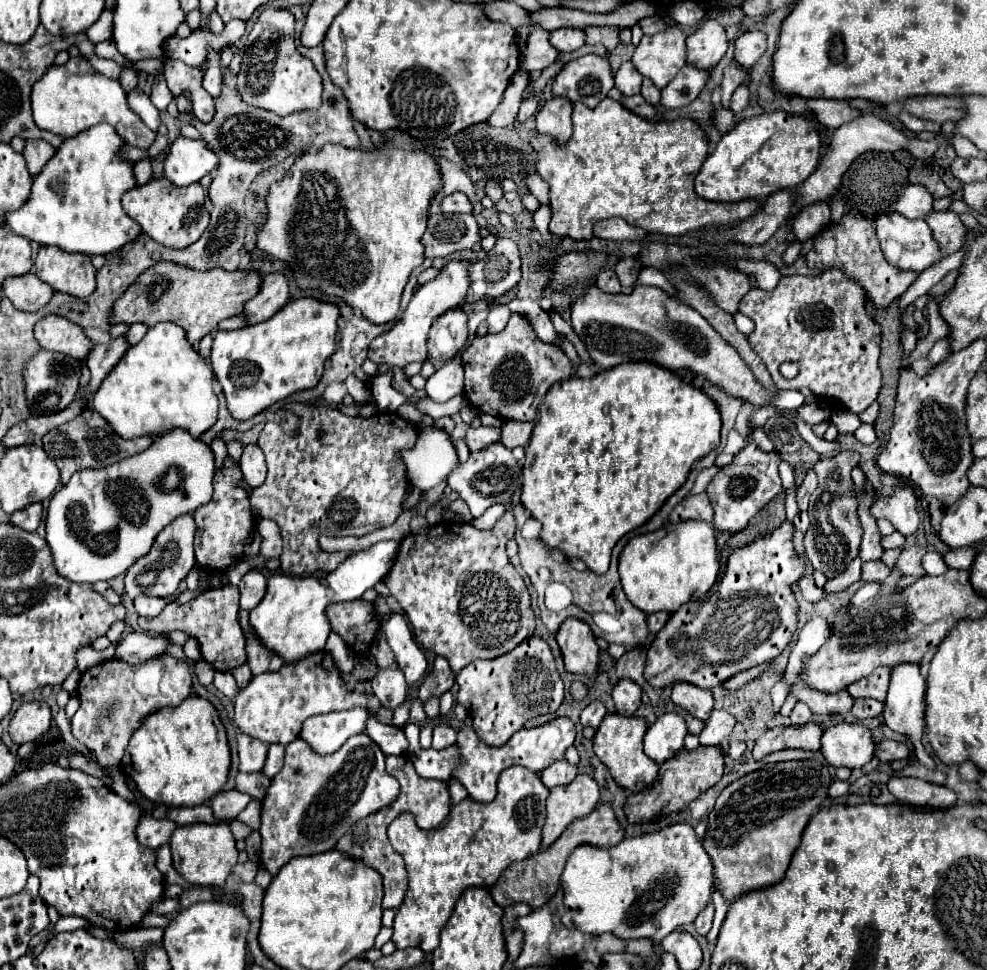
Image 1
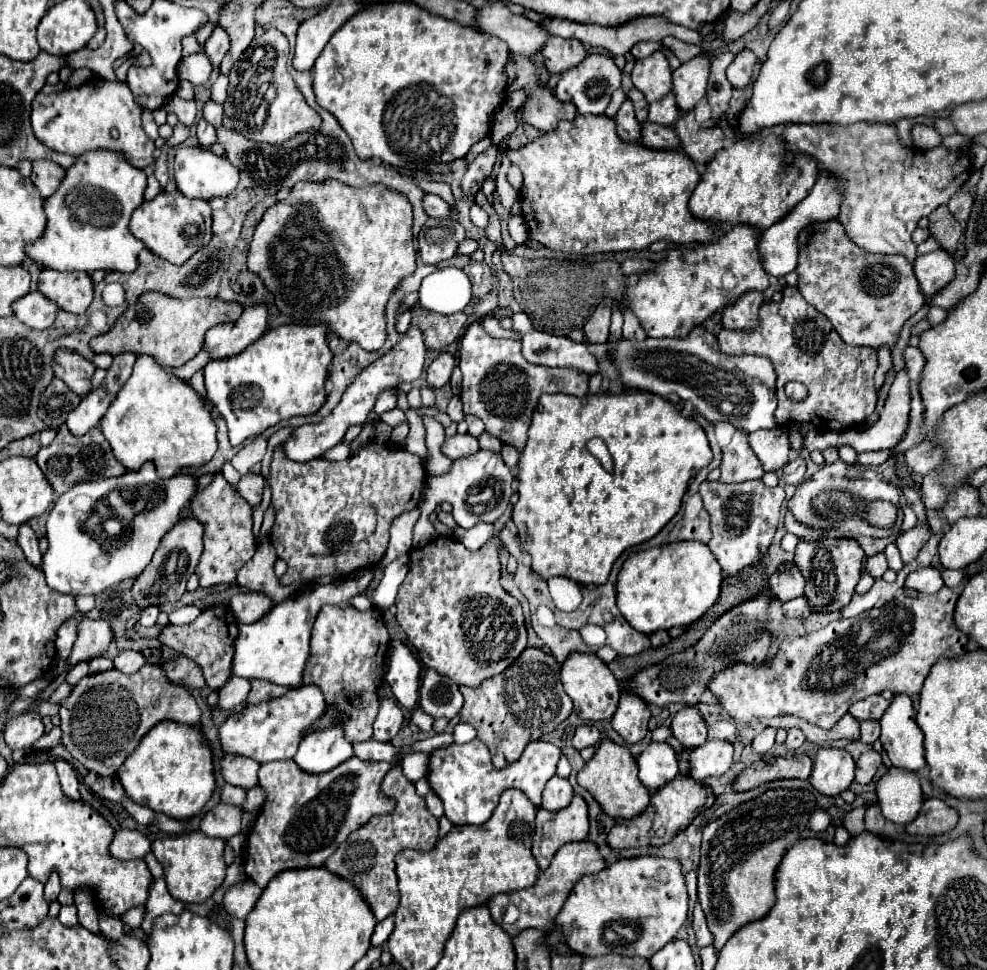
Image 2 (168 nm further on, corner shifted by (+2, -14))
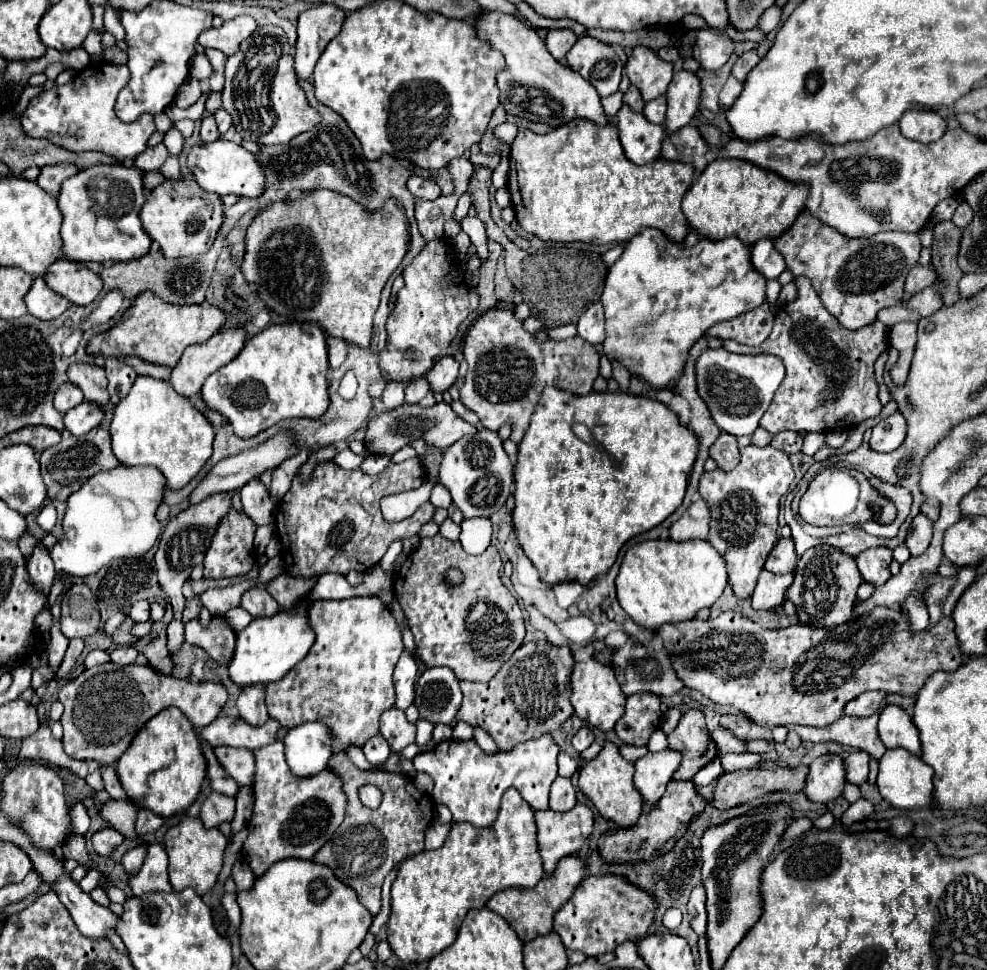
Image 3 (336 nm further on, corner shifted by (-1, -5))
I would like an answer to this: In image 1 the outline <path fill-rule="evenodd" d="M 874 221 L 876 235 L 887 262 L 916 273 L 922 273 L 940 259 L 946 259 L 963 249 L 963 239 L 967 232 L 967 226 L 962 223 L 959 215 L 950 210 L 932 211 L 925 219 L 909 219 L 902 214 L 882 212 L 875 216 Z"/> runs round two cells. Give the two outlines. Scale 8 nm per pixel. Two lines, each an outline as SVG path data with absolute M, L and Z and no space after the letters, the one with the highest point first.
M950 210L932 211L926 216L925 222L932 230L932 236L941 249L943 259L963 249L963 239L965 232L967 232L967 226L962 223L958 214L950 212Z
M882 212L875 216L874 221L883 256L889 264L903 270L922 273L942 259L941 249L939 249L938 243L934 241L932 230L926 224L925 219L909 219L902 214Z

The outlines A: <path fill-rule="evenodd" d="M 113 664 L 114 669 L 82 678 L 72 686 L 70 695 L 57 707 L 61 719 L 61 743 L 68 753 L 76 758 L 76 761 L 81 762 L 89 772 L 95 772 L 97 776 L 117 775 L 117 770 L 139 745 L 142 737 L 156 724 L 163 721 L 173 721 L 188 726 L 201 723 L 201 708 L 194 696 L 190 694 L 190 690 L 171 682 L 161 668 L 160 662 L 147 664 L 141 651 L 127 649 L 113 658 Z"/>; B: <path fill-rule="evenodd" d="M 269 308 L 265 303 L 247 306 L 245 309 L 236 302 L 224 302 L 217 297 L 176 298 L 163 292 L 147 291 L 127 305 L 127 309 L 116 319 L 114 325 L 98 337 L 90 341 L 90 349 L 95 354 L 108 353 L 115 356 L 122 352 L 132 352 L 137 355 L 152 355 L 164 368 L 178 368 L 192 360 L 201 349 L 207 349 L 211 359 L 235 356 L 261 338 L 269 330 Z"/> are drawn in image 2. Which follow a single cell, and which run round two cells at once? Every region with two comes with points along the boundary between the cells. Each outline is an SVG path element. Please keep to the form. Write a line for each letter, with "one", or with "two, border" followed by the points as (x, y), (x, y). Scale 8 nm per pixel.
A: two, border (146, 663), (129, 675), (114, 669)
B: two, border (244, 309), (233, 321), (214, 325), (205, 334), (203, 348)

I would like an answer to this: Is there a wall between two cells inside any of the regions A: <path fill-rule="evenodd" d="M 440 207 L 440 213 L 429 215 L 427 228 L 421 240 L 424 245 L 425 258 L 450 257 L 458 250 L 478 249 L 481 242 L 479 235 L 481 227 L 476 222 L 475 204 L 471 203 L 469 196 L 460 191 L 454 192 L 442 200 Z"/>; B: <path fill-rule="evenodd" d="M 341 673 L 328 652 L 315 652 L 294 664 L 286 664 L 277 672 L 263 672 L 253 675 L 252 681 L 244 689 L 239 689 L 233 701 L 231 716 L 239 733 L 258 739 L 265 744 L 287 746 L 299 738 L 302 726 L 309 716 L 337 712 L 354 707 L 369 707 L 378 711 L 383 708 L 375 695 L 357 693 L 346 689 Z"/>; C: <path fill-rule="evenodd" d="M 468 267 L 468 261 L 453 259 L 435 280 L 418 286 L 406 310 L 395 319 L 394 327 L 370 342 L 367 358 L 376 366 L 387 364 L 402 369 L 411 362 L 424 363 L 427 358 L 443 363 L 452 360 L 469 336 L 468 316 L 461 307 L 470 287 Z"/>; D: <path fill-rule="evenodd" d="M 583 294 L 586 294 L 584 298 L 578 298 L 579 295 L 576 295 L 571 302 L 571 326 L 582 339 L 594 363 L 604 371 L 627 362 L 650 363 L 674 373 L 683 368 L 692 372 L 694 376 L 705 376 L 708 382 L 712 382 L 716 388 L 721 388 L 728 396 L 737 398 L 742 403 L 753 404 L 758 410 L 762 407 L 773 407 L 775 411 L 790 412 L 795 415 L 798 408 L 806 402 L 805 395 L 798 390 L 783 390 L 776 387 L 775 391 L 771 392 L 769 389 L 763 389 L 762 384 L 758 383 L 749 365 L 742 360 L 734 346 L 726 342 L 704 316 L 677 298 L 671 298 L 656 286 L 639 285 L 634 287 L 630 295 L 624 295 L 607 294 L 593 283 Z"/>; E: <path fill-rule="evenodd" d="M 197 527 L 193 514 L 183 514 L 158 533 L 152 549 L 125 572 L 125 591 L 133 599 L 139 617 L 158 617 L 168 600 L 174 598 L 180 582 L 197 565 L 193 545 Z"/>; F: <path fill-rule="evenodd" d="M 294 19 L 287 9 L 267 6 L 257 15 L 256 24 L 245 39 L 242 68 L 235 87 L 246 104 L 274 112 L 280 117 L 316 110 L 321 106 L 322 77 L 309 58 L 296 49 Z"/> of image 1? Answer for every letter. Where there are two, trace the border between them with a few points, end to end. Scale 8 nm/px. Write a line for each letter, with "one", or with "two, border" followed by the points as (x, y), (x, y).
A: two, border (441, 211), (454, 213), (474, 212)
B: one
C: two, border (461, 308), (453, 307), (446, 310), (431, 324), (426, 340), (428, 357)
D: one
E: two, border (133, 599), (139, 595), (150, 595), (164, 597), (167, 600)
F: one

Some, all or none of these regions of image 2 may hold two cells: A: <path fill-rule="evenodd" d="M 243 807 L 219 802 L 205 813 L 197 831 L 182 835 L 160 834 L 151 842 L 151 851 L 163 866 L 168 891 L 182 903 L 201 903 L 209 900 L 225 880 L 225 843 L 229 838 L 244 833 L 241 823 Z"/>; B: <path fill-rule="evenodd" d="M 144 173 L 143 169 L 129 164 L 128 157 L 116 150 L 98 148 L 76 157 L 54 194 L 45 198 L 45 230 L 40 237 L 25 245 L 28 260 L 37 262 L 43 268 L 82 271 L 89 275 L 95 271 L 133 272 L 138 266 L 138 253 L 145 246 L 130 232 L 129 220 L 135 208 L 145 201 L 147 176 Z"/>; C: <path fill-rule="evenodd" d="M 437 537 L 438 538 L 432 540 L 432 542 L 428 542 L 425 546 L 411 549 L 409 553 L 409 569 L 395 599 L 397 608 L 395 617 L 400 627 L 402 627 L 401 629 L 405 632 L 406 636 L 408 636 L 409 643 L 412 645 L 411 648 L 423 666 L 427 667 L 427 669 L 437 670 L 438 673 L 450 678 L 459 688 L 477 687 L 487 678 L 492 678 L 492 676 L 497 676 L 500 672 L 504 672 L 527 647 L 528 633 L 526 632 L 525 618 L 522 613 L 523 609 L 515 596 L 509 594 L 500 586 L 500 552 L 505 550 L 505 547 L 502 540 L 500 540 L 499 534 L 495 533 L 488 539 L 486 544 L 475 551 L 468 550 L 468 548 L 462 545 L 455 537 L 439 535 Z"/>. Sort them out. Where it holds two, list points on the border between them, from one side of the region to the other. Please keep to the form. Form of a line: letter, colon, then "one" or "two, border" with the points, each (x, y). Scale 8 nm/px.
A: two, border (198, 829), (212, 837), (220, 837), (225, 842)
B: one
C: one

